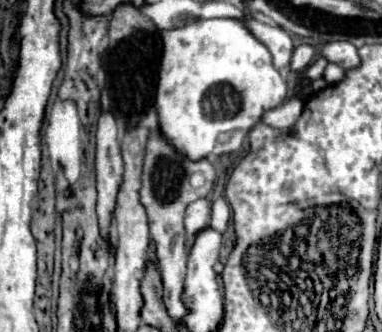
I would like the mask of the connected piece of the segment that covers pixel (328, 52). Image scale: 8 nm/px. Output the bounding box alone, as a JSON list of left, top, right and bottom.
[321,41,359,69]

